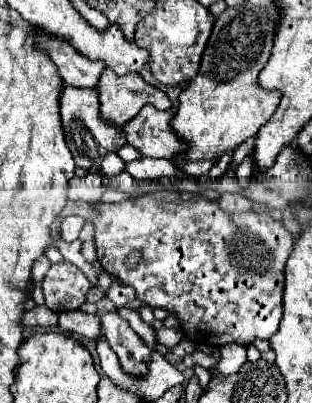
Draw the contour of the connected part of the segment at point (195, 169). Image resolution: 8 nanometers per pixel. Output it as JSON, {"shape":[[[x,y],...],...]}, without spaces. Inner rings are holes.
{"shape":[[[183,161],[183,165],[175,165],[175,167],[191,177],[199,177],[199,175],[207,175],[215,163],[217,161]]]}

